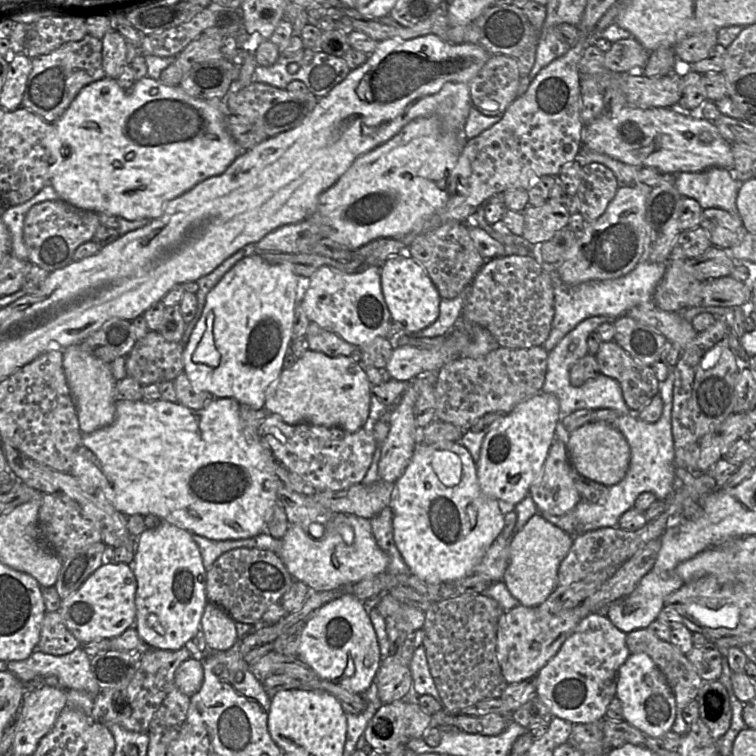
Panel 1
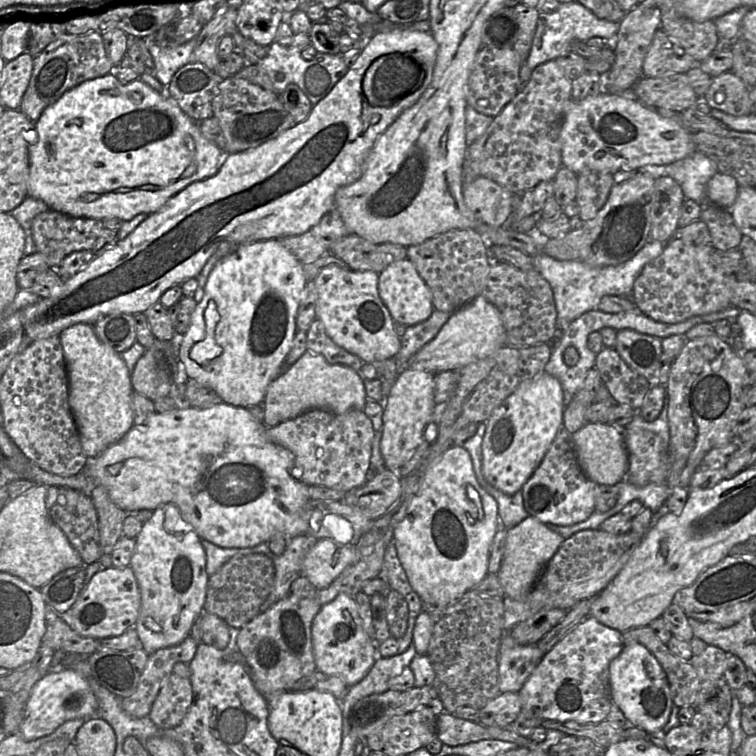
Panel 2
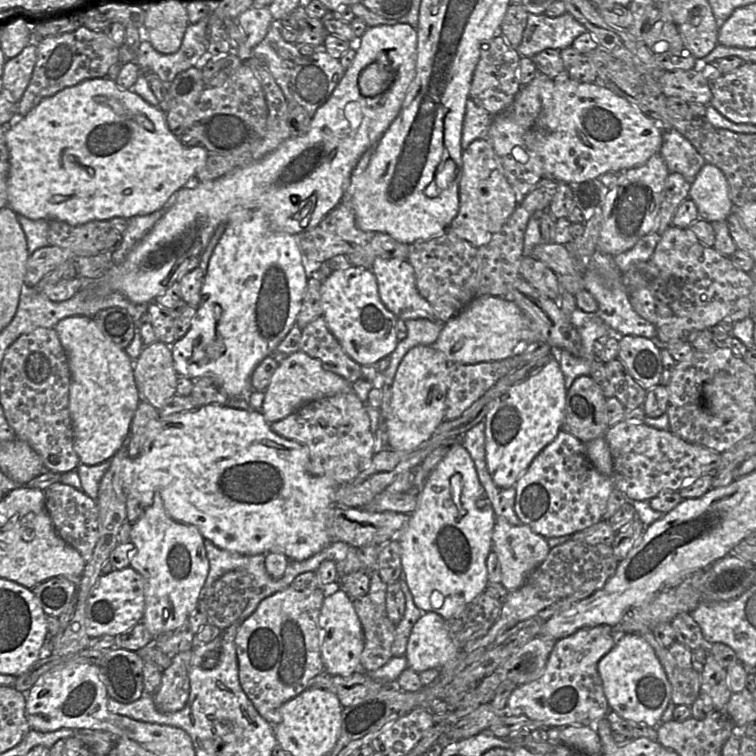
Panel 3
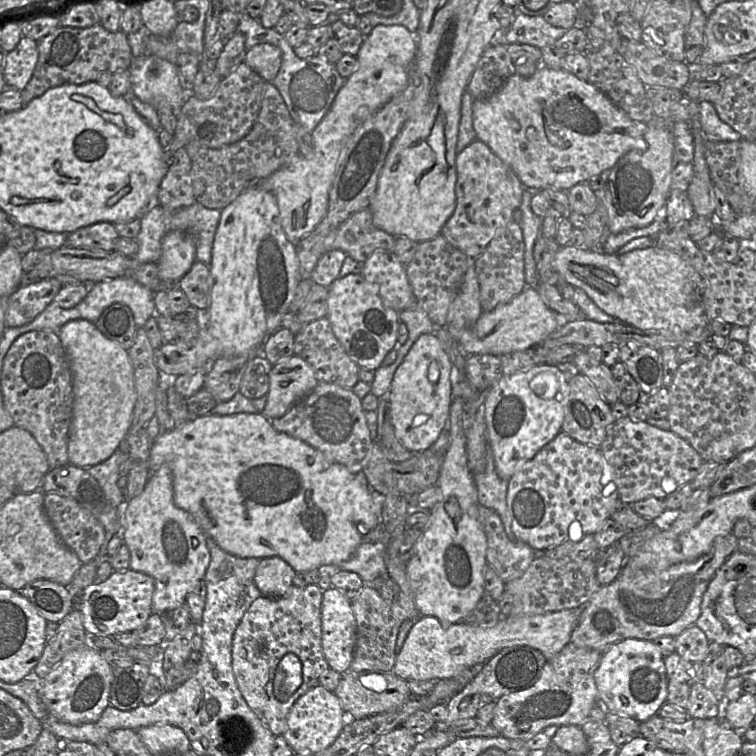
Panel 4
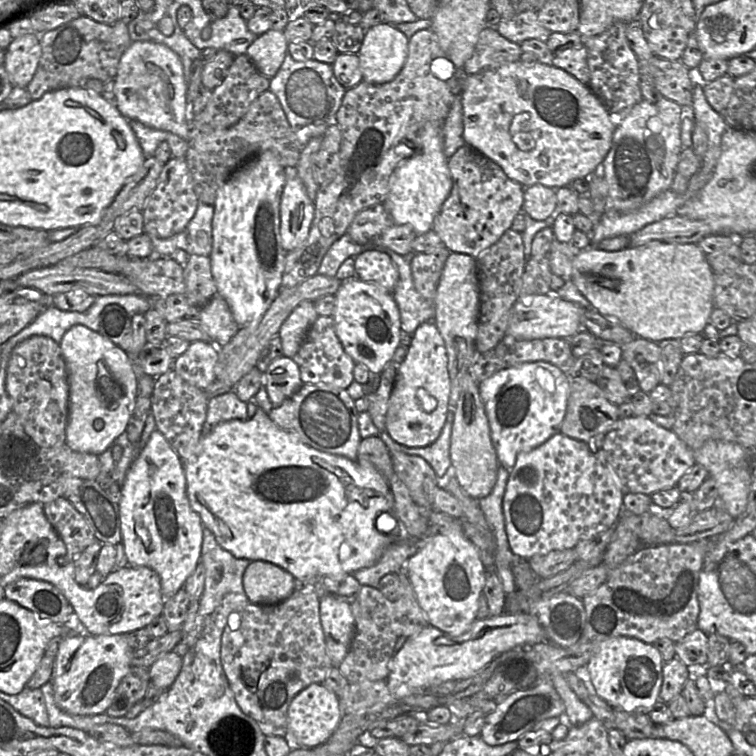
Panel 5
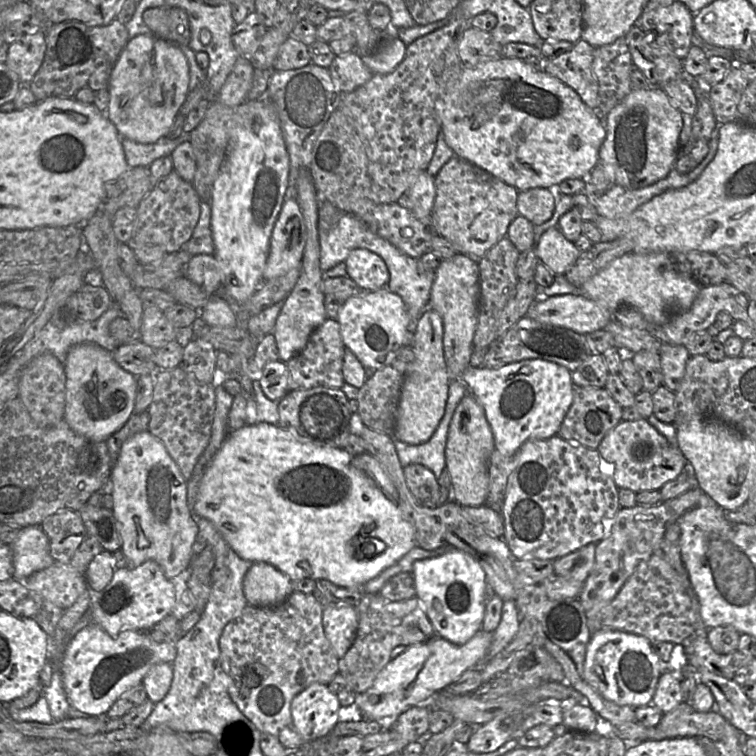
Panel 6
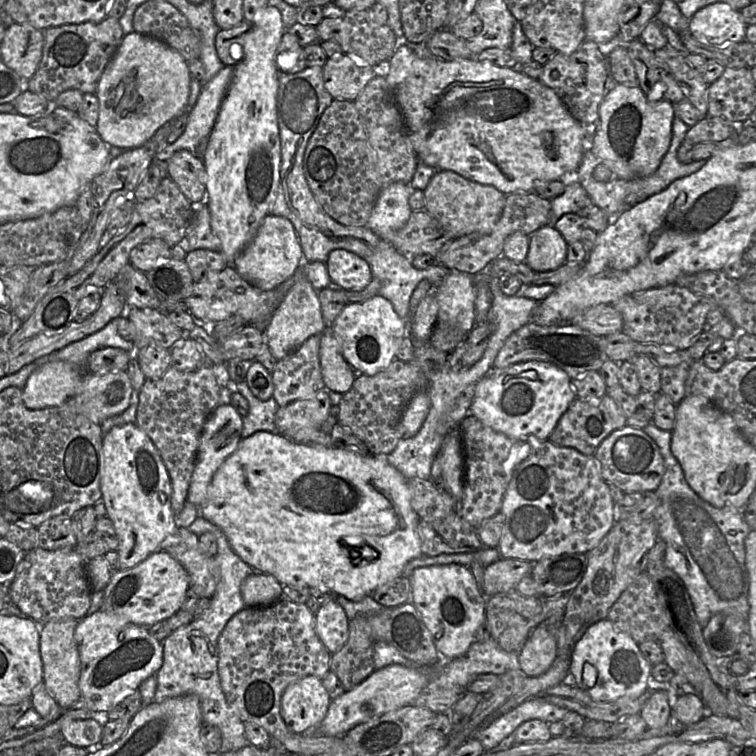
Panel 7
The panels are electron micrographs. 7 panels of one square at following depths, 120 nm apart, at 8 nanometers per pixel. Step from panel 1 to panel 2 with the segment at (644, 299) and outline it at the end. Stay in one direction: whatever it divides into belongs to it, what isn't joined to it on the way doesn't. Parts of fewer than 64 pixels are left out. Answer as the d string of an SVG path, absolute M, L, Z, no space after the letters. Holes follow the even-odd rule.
M650 239L631 259L612 266L595 267L582 260L556 260L543 252L533 256L535 269L550 284L557 310L557 336L558 332L565 332L572 321L582 314L598 310L598 305L604 296L631 297L636 278L644 266L657 258L664 249L664 243Z

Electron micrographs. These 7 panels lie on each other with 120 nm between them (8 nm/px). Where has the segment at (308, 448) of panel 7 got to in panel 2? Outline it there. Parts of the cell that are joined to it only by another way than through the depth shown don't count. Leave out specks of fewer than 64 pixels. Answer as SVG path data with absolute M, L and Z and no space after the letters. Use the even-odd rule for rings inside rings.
M221 402L219 404L213 405L208 408L188 407L185 409L175 408L175 409L165 412L165 413L154 412L150 416L147 417L147 419L144 421L144 423L142 423L140 425L133 425L132 428L126 433L126 435L121 440L119 440L118 442L116 442L112 446L110 446L108 449L106 449L101 455L95 457L95 458L88 458L89 464L86 464L84 469L86 469L86 474L90 477L90 480L93 483L93 488L97 484L104 486L107 489L108 494L109 494L110 498L112 499L112 501L127 513L136 512L136 511L143 510L143 509L148 509L148 510L154 511L158 508L163 507L163 505L165 505L165 504L172 503L178 507L182 521L190 524L194 528L194 531L197 533L197 535L201 539L205 539L219 547L222 547L222 548L252 548L261 543L268 543L269 540L271 539L271 537L275 533L283 533L286 536L286 546L287 546L288 542L291 539L293 539L294 537L306 534L307 523L302 519L302 508L307 501L316 500L316 499L309 498L308 485L306 485L305 483L303 483L300 480L295 480L292 478L291 471L295 467L295 457L292 454L292 452L290 452L288 449L284 448L283 446L273 442L267 436L266 429L267 429L267 427L264 425L264 423L256 420L247 408L232 406L232 405L226 404L224 402Z

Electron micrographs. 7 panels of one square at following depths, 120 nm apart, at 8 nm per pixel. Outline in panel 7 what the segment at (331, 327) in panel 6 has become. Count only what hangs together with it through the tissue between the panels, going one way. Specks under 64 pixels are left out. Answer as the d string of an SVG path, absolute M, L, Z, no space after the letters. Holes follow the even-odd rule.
M320 335L310 336L295 351L277 360L272 371L272 397L279 407L325 389L319 359Z

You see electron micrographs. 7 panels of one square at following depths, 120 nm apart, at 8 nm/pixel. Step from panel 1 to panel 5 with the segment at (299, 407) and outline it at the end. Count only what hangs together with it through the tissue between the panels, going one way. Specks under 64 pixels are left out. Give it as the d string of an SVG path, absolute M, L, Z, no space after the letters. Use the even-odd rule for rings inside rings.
M289 357L275 359L264 372L264 386L274 408L292 396L302 384L299 367Z

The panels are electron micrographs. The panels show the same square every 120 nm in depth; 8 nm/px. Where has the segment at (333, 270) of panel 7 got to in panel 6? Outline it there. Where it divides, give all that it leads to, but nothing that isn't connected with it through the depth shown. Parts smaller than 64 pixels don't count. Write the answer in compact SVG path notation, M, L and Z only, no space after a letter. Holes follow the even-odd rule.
M357 248L350 251L344 262L346 275L361 290L376 290L386 287L389 270L378 254L364 248Z

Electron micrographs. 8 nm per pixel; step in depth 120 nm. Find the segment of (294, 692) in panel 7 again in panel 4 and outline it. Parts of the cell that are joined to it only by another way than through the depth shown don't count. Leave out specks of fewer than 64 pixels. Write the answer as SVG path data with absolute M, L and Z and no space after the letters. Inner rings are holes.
M316 685L303 694L290 709L283 737L294 753L316 754L335 742L346 725L346 720L347 715L336 694L321 685Z

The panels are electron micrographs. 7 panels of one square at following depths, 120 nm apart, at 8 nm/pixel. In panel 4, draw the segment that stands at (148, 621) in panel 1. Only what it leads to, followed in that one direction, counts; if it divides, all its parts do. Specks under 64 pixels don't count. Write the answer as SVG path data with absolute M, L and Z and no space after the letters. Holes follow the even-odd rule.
M162 464L157 471L151 473L142 493L128 500L122 507L121 537L130 553L130 569L145 573L154 580L153 613L161 615L179 607L186 602L188 593L204 579L210 562L206 534L189 513L175 505L172 471L167 464Z

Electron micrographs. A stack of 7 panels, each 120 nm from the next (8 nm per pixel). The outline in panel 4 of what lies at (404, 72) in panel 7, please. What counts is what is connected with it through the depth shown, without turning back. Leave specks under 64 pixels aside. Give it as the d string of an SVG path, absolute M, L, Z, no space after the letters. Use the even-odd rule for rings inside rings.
M540 65L537 71L530 77L524 77L514 73L505 84L491 97L485 100L474 100L473 102L473 128L476 139L481 140L509 167L513 169L525 188L532 191L542 191L547 188L567 191L574 185L587 181L594 176L607 174L623 157L631 150L644 151L647 143L644 138L644 123L636 123L623 110L617 107L604 93L602 93L588 80L581 80L574 74L563 69L552 69Z

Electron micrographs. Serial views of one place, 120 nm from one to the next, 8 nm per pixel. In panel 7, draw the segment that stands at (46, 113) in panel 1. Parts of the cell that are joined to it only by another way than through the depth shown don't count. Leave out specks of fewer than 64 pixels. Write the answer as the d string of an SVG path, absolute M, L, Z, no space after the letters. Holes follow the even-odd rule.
M110 16L99 23L49 27L43 35L42 57L36 72L26 81L26 89L49 102L54 102L60 93L68 89L78 89L83 94L96 93L100 76L124 37L119 21Z

